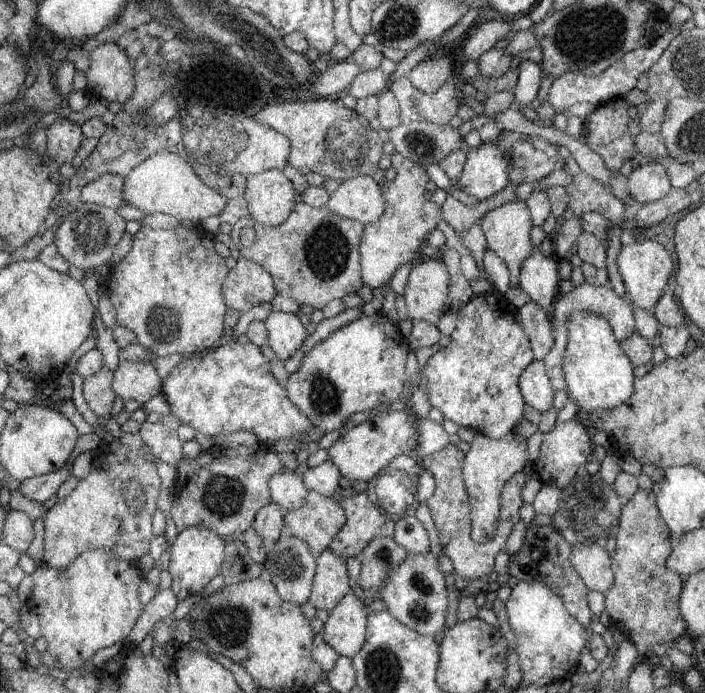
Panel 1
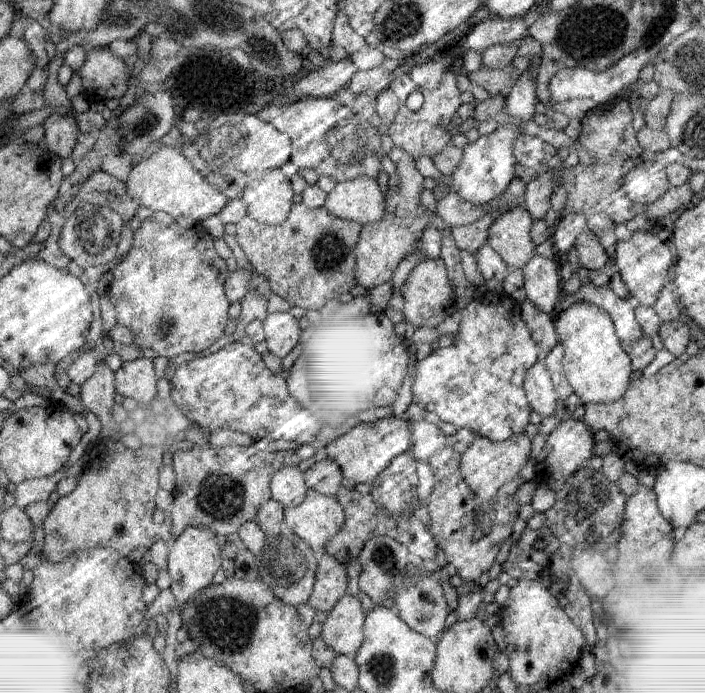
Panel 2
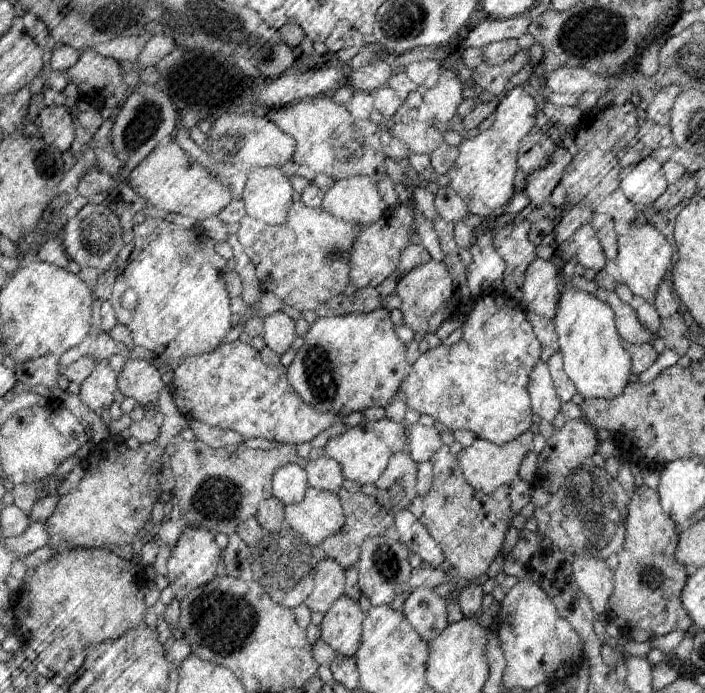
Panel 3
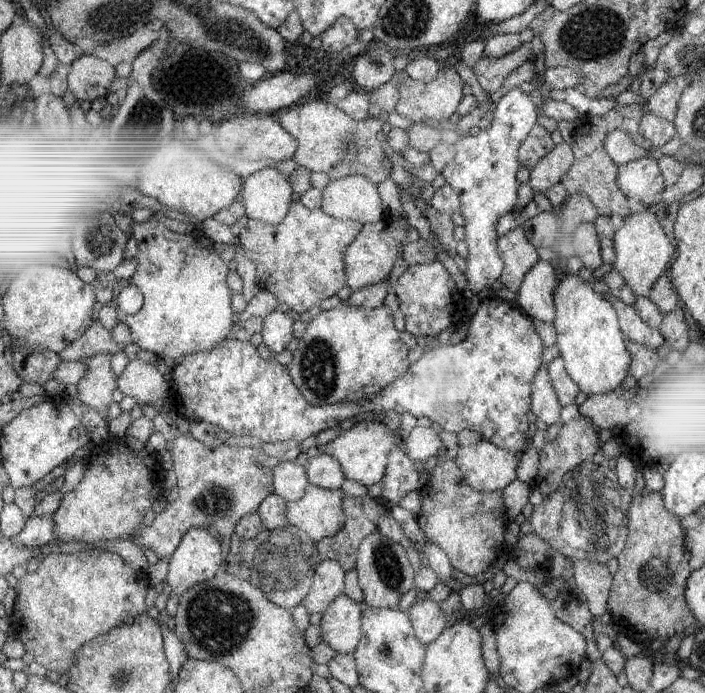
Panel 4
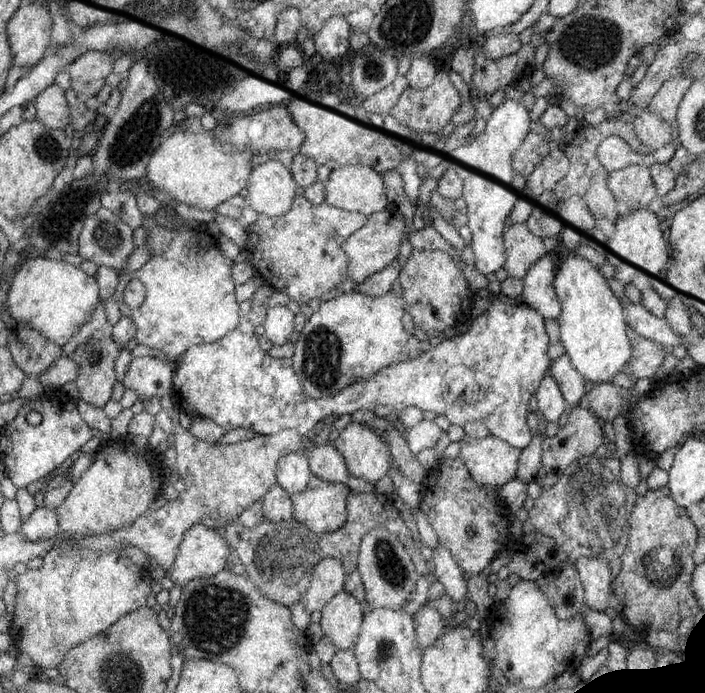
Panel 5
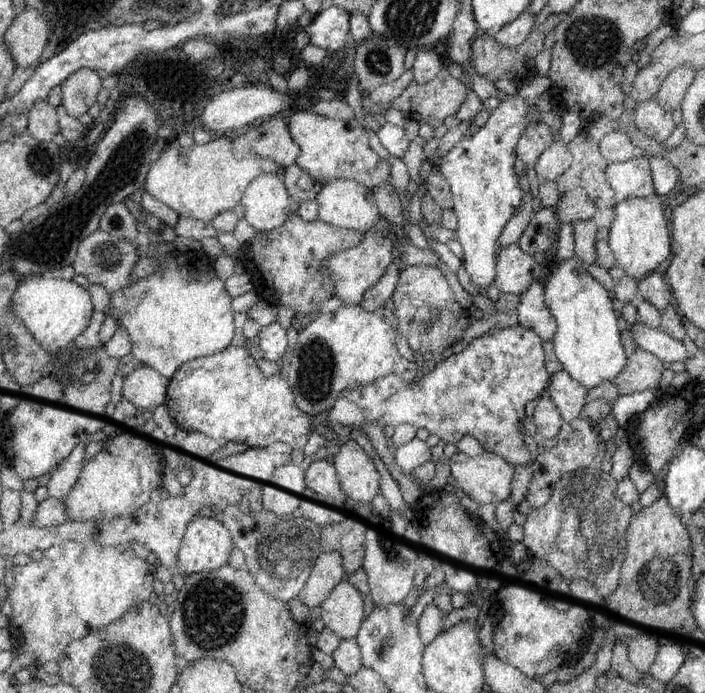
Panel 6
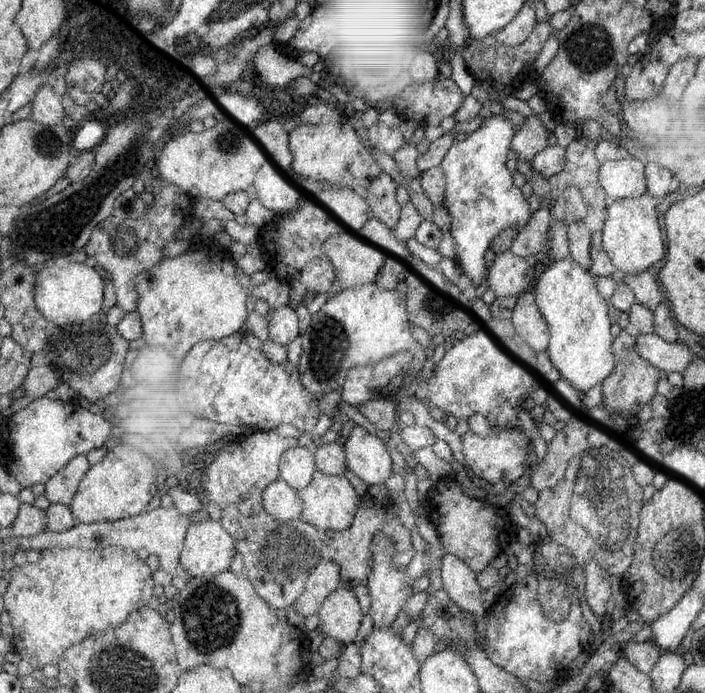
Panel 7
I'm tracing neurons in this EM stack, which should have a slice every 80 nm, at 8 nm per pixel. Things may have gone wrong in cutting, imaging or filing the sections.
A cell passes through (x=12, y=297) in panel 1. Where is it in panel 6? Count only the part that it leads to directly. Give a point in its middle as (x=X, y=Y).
(x=57, y=311)

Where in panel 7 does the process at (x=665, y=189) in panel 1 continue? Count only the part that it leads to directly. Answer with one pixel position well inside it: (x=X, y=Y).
(x=621, y=180)

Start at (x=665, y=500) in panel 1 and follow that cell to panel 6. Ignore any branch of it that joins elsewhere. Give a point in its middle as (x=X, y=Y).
(x=693, y=474)

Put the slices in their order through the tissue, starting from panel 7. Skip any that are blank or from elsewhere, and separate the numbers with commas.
7, 6, 5, 4, 3, 2, 1

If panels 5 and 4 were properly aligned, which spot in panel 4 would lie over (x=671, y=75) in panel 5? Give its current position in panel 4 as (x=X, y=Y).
(x=674, y=68)

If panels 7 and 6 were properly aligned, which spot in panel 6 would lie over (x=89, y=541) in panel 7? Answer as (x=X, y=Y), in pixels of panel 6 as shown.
(x=89, y=535)

